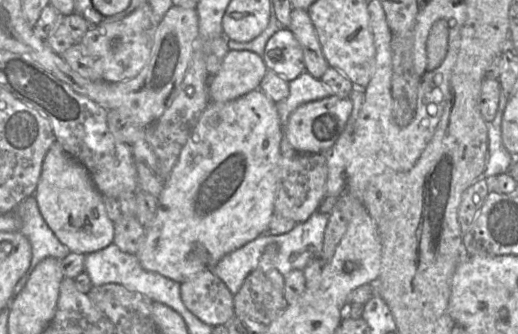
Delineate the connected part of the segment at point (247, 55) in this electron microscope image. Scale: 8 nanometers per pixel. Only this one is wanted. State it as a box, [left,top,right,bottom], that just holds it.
[209,50,267,102]

